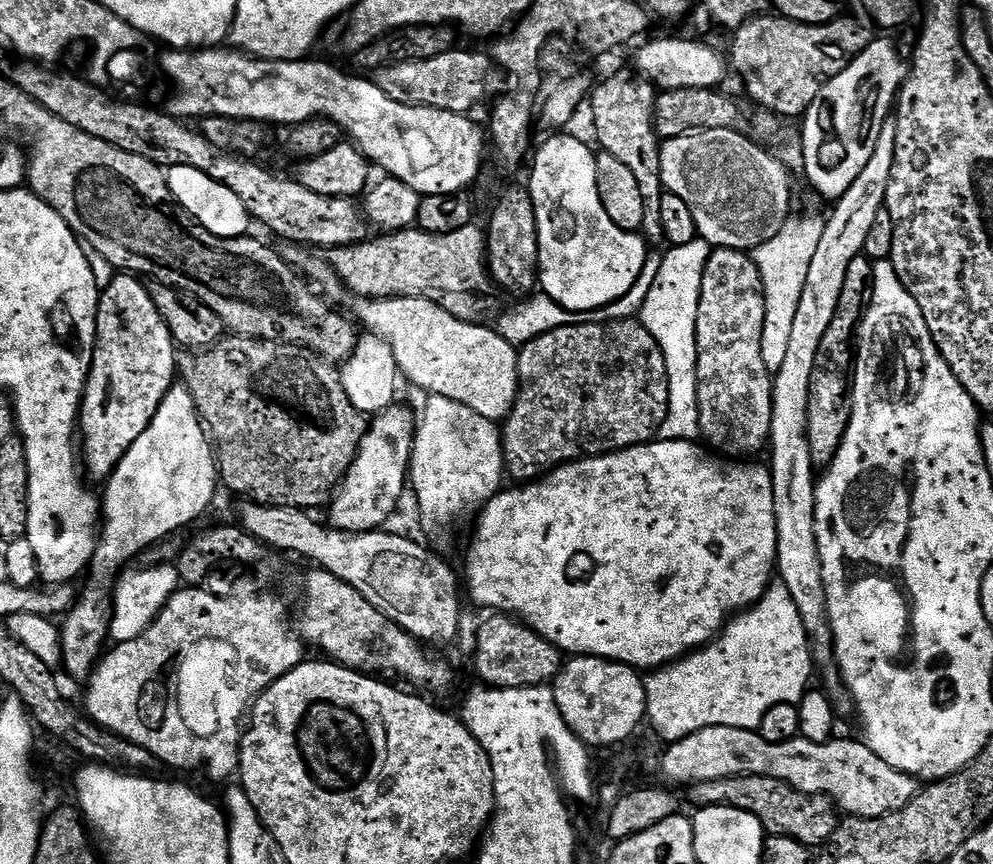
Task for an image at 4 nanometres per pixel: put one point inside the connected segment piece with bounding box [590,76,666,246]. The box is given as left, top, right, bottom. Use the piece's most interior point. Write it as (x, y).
(624, 110)

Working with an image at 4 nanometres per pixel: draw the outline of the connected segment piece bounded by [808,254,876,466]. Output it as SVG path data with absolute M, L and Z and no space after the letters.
M863 254L856 256L854 262L850 262L850 270L846 270L846 282L842 286L842 298L838 298L838 310L834 314L834 322L830 322L830 330L826 330L826 338L822 338L822 346L818 346L818 358L810 382L810 402L808 403L808 441L812 451L812 463L817 466L827 466L832 463L832 459L838 454L852 417L854 337L857 335L868 309L872 307L875 285L876 270L873 261Z

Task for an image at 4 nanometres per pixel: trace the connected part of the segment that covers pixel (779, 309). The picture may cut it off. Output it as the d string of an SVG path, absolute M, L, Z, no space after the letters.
M812 216L801 220L790 218L782 230L770 242L758 246L751 253L752 260L762 274L764 297L766 298L766 326L762 334L762 360L769 372L776 373L786 358L786 346L790 343L790 334L794 327L794 314L798 314L798 302L802 298L802 286L806 286L806 274L810 274L812 252L818 250L821 221Z

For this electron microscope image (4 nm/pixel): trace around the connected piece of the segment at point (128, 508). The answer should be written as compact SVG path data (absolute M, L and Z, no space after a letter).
M173 386L162 406L158 406L158 414L154 414L150 426L142 430L138 442L130 446L106 481L108 489L104 496L102 492L102 531L90 563L92 585L85 592L83 589L68 615L63 617L60 628L63 671L72 676L91 677L105 651L104 643L109 643L112 627L112 602L104 588L113 587L114 577L128 566L123 564L167 541L171 532L194 523L211 506L219 480L214 445L196 402L186 386Z

